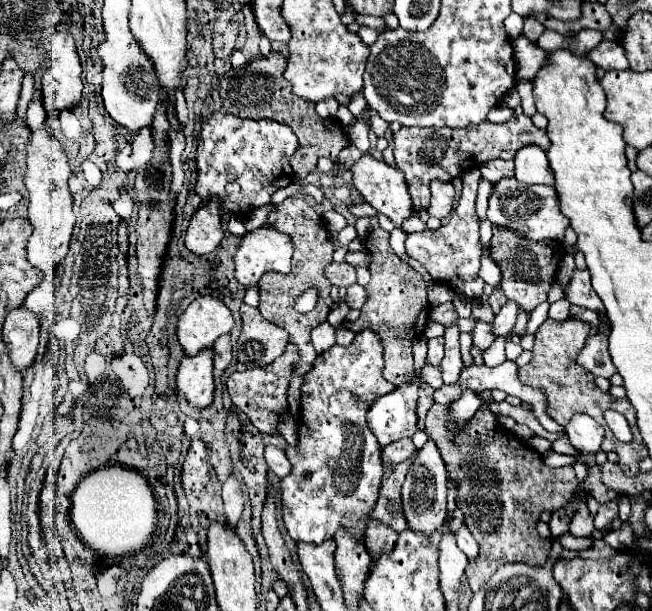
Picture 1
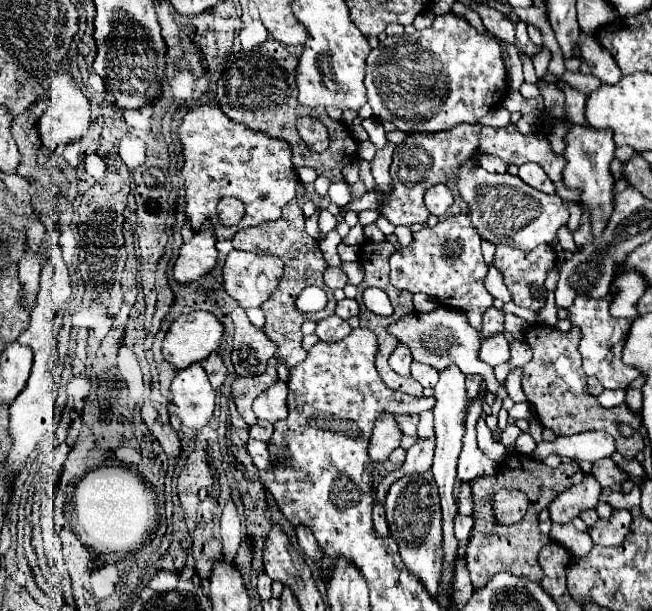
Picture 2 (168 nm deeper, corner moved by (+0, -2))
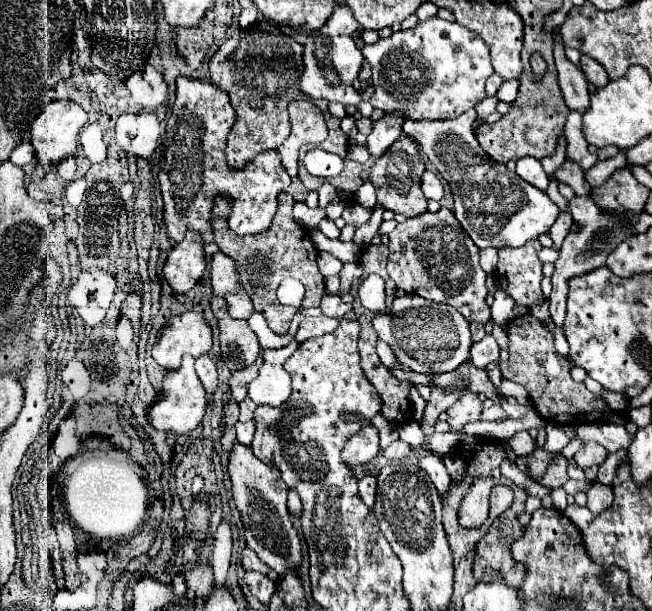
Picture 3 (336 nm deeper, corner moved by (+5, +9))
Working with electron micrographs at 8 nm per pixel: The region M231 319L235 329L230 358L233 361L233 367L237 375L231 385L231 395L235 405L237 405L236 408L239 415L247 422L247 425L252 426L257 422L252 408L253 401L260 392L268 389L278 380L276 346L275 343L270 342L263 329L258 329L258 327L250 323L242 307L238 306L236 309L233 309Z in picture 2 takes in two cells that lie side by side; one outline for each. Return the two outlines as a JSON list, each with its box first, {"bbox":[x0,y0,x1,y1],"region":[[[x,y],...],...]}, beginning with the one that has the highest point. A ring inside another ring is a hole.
[{"bbox":[231,307,276,377],"region":[[[242,307],[233,309],[231,313],[231,319],[235,327],[233,332],[233,349],[231,349],[231,361],[233,361],[233,367],[238,377],[252,377],[260,375],[265,371],[267,362],[276,356],[275,343],[270,342],[266,332],[263,329],[258,329],[252,325],[247,318],[247,314]]]},{"bbox":[231,356,278,426],"region":[[[273,356],[267,362],[265,371],[260,375],[252,377],[236,377],[231,385],[231,395],[237,408],[239,415],[247,422],[247,425],[252,426],[257,422],[256,415],[253,412],[252,403],[256,396],[268,389],[278,380],[277,376],[277,359]]]}]

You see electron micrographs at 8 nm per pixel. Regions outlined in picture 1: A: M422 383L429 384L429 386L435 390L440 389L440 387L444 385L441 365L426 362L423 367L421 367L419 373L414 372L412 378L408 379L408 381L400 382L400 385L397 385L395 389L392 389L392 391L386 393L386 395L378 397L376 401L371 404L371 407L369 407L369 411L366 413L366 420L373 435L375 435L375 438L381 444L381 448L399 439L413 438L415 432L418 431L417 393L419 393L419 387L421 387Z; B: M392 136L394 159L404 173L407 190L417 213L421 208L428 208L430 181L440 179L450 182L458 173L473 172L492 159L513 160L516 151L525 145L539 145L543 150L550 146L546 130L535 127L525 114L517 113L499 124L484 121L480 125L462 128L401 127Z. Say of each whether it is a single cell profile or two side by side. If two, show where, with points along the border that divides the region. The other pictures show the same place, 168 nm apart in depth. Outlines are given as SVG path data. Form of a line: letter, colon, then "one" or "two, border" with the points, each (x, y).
A: one
B: one

